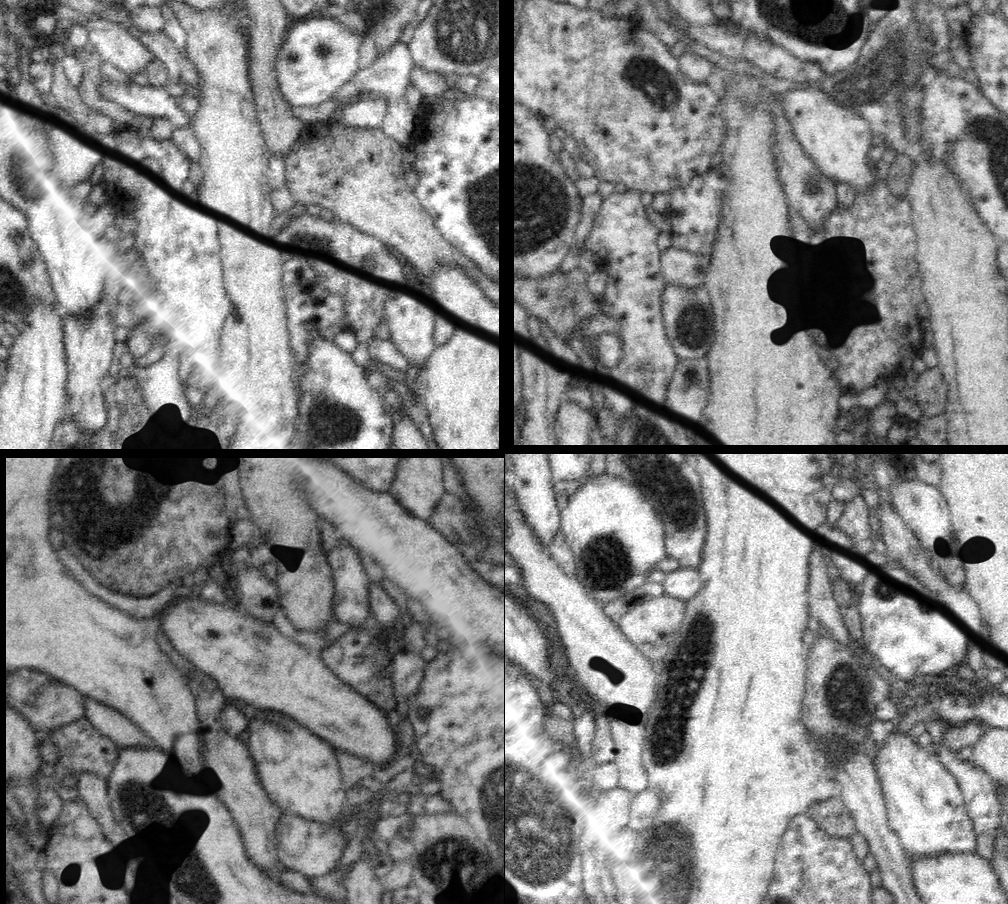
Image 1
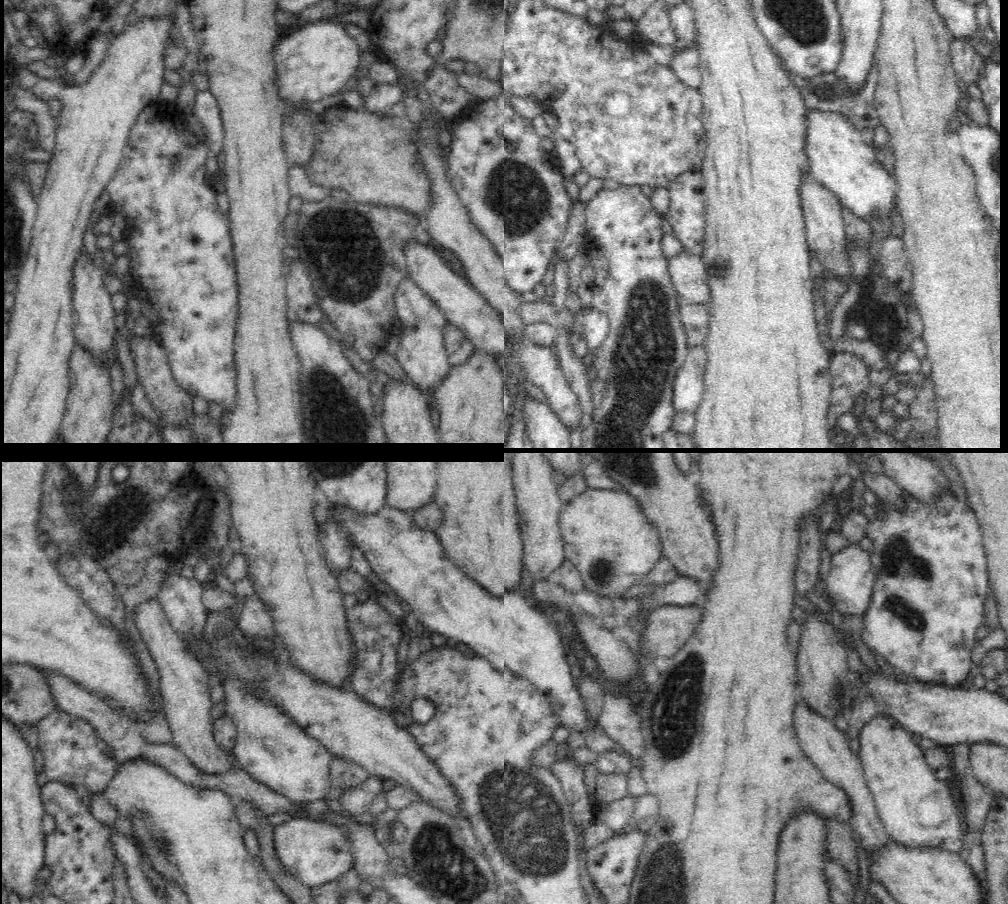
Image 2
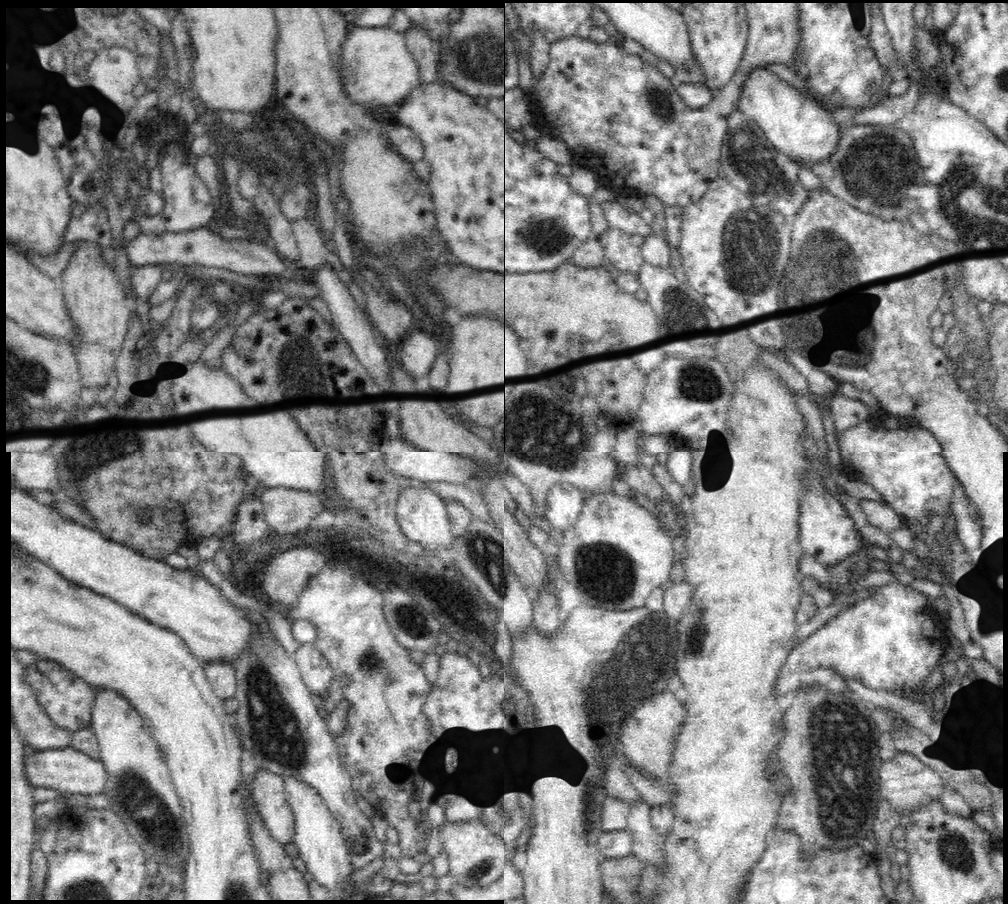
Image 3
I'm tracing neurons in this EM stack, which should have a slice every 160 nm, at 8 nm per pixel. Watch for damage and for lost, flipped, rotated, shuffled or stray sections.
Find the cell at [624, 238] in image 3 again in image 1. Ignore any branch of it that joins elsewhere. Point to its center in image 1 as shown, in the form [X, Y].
[652, 440]

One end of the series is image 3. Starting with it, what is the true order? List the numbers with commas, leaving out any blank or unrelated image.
3, 1, 2

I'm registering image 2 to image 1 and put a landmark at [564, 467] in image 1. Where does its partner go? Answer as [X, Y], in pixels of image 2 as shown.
[562, 482]

